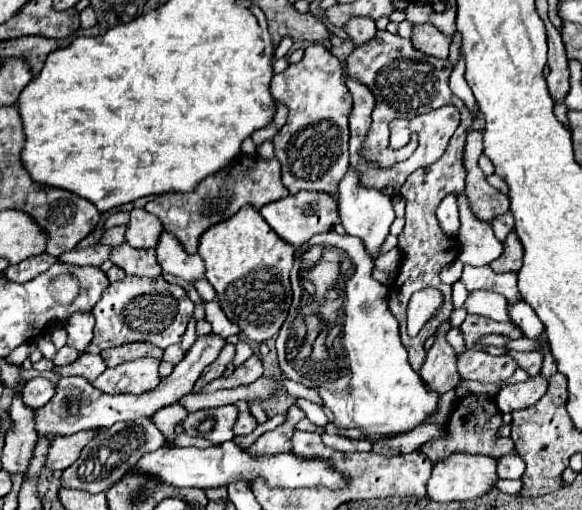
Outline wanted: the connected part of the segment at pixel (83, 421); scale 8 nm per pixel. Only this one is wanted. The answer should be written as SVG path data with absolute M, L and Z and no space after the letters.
M216 333L200 335L196 343L188 349L186 357L174 367L172 375L160 381L158 387L142 393L142 395L108 395L92 387L86 379L82 377L62 377L60 383L56 385L56 395L48 405L36 411L36 431L38 433L54 433L54 435L74 435L84 429L94 429L94 427L112 427L116 421L132 421L138 417L150 417L158 409L172 405L178 401L178 397L190 393L194 389L194 383L202 375L204 367L208 367L222 347L226 345L226 339L222 339Z

